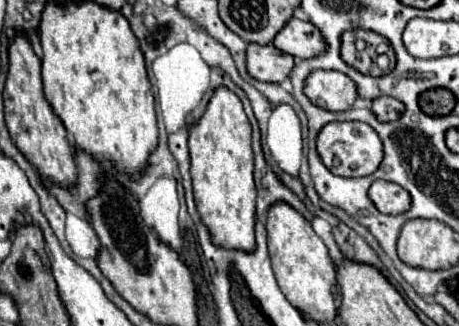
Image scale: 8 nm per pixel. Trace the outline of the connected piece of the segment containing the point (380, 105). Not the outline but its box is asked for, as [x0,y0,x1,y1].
[372,96,404,122]

